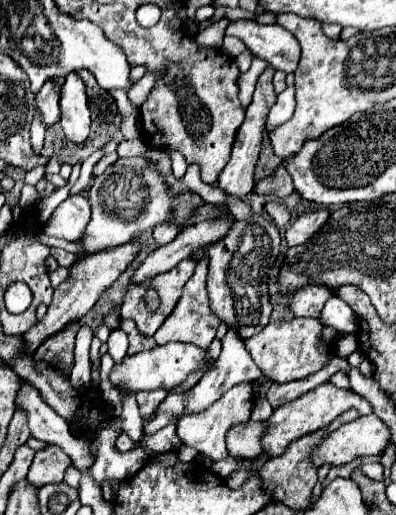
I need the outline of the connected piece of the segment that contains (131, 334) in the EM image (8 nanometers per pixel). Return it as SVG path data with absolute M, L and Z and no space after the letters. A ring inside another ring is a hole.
M123 320L123 324L121 324L120 328L123 328L123 330L127 332L129 339L127 354L129 354L129 356L144 350L151 350L151 348L155 348L155 346L157 346L155 338L141 334L141 332L137 330L137 326L135 326L135 322L133 322L133 320Z

